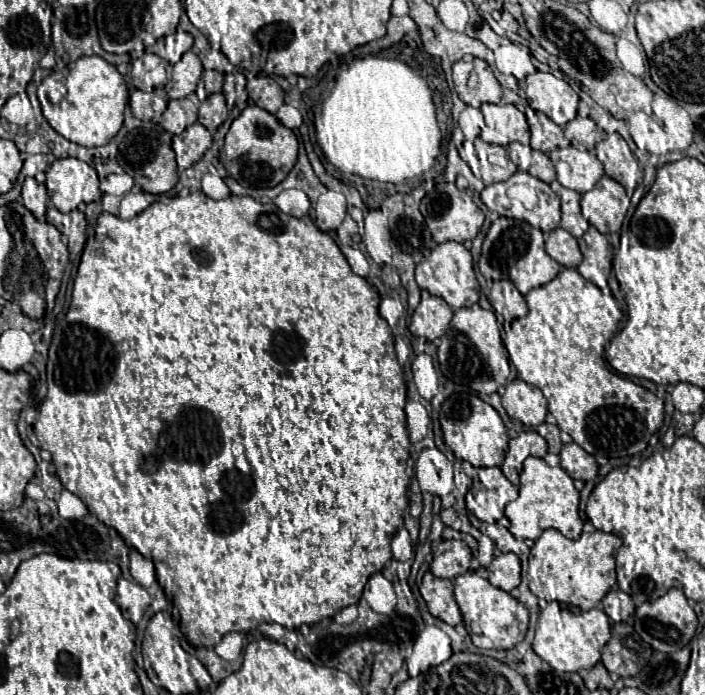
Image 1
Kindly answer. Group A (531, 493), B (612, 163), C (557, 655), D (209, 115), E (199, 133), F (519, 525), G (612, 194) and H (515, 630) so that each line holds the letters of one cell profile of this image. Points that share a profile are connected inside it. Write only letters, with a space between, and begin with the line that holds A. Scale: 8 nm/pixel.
A F
B
C
D
E
G
H

